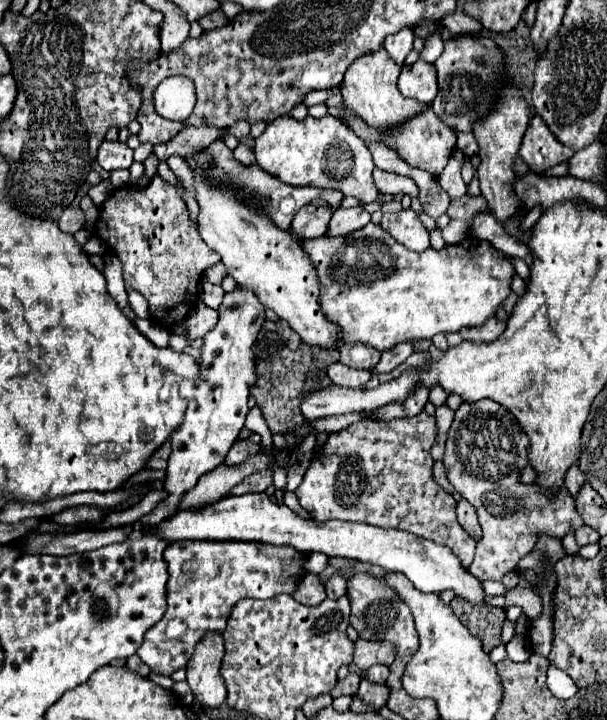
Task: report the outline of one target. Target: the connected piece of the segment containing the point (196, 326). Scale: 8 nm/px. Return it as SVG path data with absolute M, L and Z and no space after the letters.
M198 302L186 317L185 335L190 339L202 338L218 322L218 312L208 308L204 302Z

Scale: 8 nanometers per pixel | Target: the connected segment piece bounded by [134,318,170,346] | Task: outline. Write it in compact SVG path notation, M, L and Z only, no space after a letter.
M136 318L134 320L134 326L154 344L154 346L166 346L168 344L168 336L170 332L164 330L162 326L150 322L150 320L144 320L144 318Z

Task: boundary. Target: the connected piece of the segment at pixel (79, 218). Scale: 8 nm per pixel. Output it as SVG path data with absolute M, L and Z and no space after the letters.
M66 208L60 216L60 230L68 234L76 234L78 230L84 228L84 222L86 222L86 214L82 212L82 208Z

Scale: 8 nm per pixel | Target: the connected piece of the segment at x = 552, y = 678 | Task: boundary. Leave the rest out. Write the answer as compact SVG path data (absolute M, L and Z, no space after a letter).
M554 666L548 668L548 688L556 698L562 698L562 700L572 698L576 694L576 690L578 690L574 680L566 672L562 672L562 670L554 668Z

